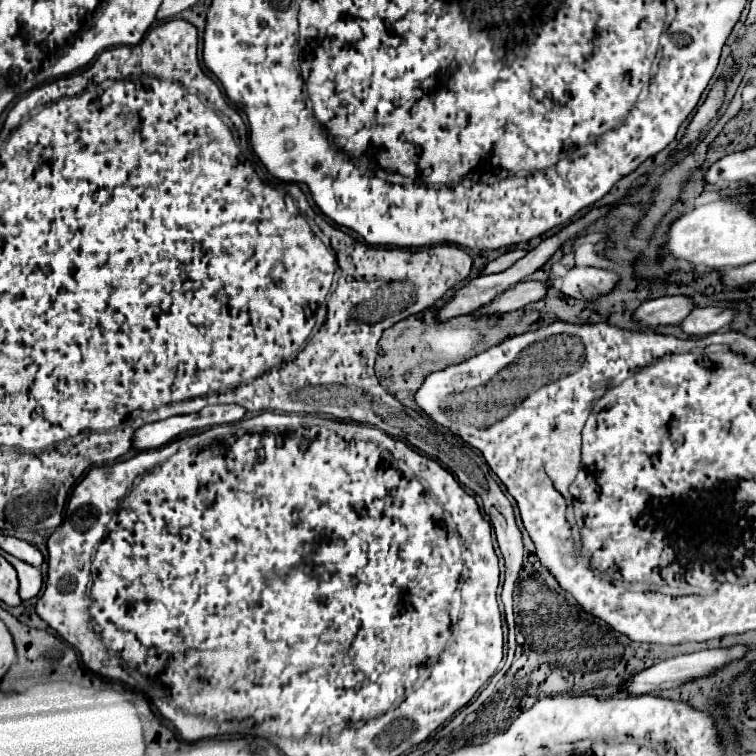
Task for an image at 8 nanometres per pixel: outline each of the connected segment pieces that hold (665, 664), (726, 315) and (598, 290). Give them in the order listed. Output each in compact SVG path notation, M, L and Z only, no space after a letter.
M740 645L730 647L730 649L706 649L706 651L698 651L698 653L690 653L690 655L678 655L678 657L666 659L658 665L652 665L644 671L634 673L628 681L622 683L622 691L628 693L628 695L644 695L644 693L660 691L660 689L674 689L674 687L678 687L678 685L694 679L694 677L708 675L714 669L718 669L720 665L728 663L730 659L736 659L736 657L742 657L742 655L744 655L744 647L740 647Z
M722 307L692 309L690 315L684 321L680 321L680 329L692 337L704 337L704 335L712 335L718 329L726 327L732 321L732 317L734 313Z
M574 267L560 279L564 295L584 301L606 295L616 285L616 281L616 273L596 267Z

